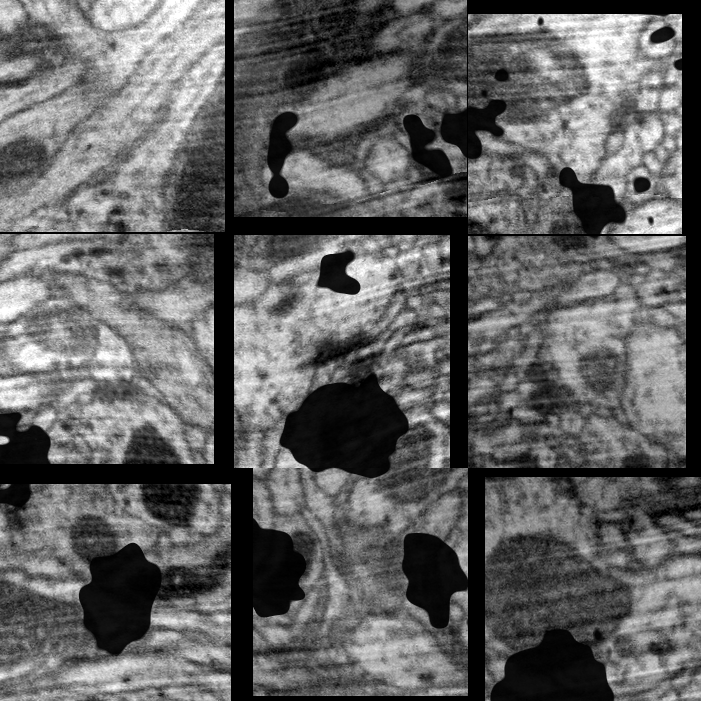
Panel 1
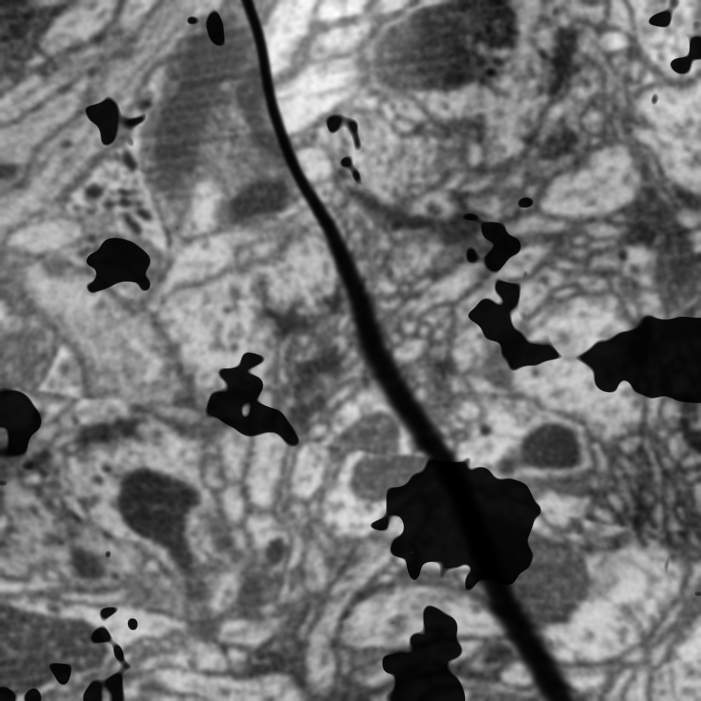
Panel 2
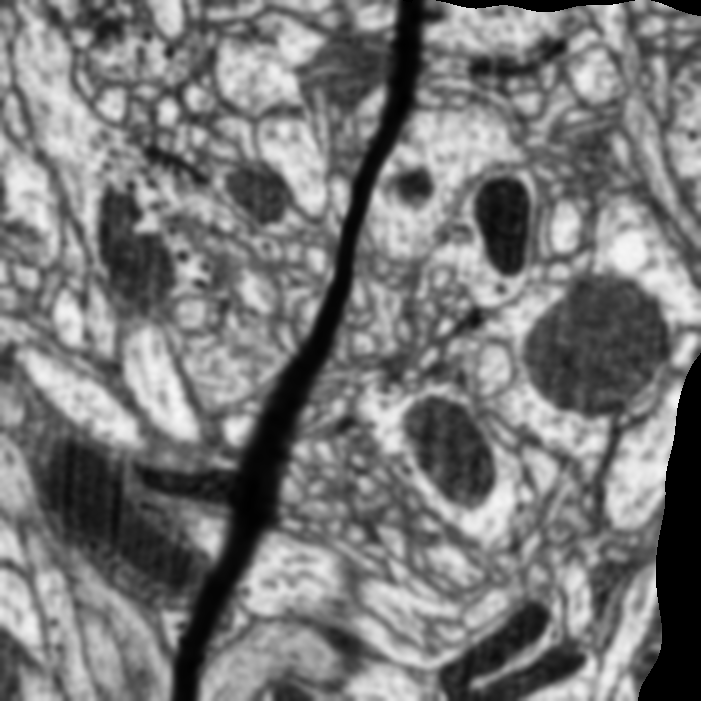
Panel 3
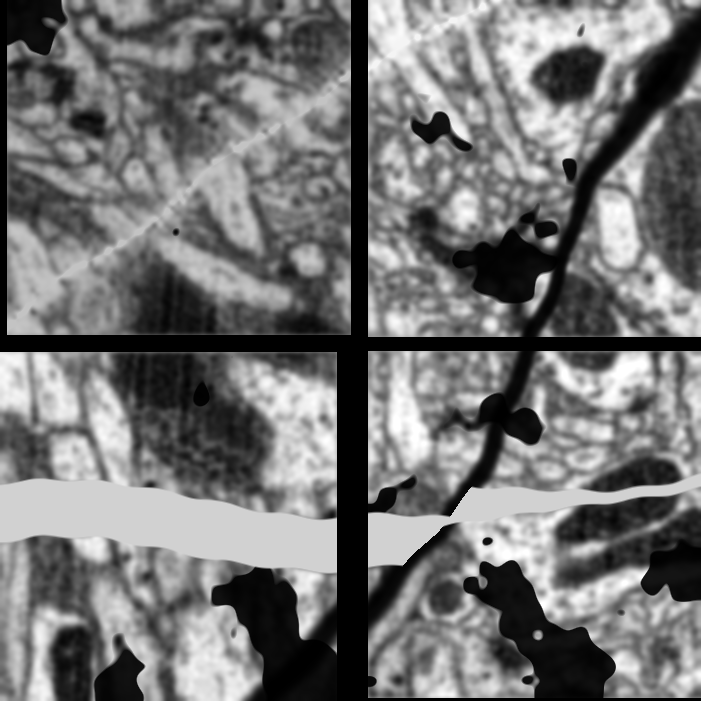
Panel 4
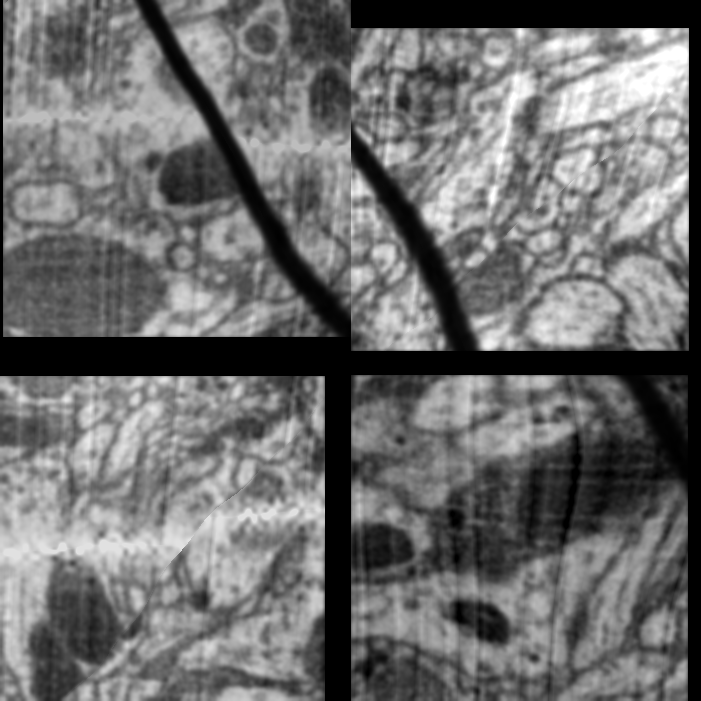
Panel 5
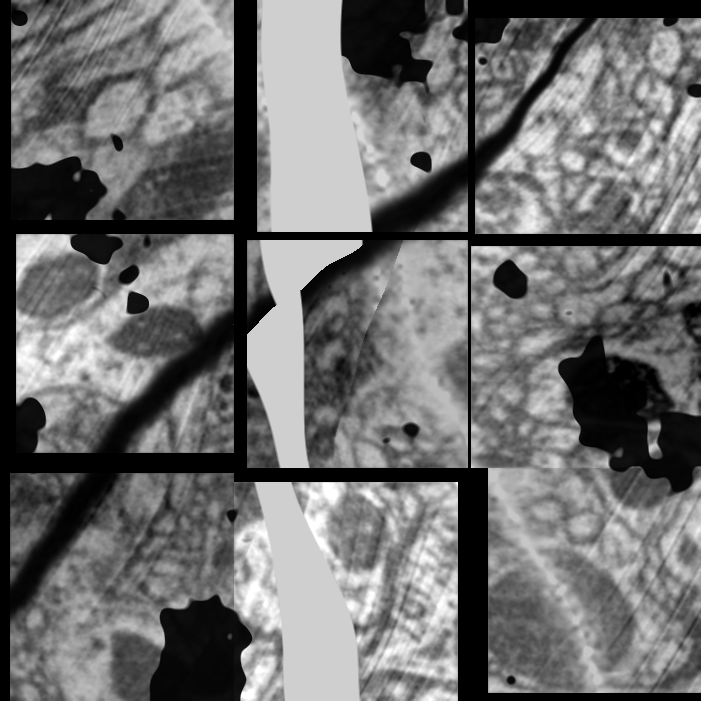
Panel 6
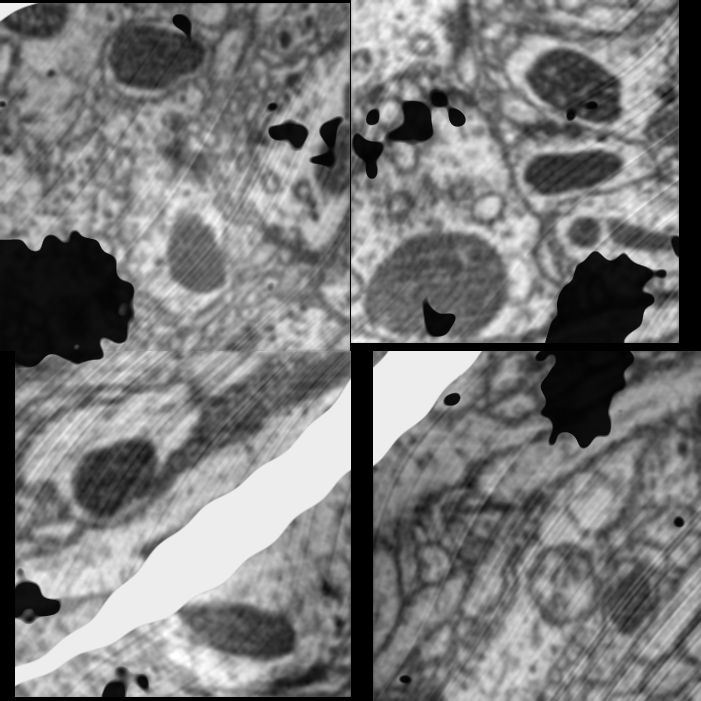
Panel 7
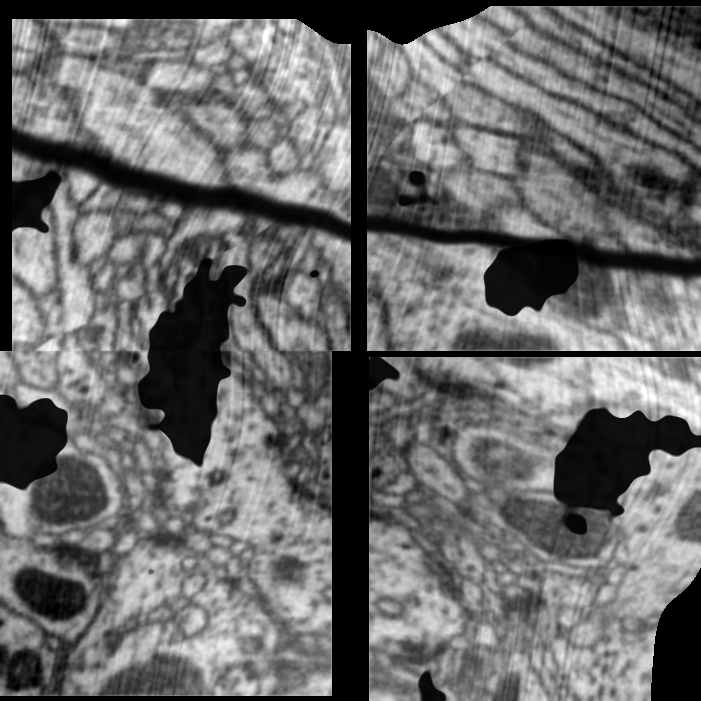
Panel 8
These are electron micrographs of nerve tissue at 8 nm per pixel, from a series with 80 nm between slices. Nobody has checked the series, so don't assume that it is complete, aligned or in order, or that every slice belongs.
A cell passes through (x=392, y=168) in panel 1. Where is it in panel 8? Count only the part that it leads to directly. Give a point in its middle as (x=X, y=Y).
(x=302, y=293)

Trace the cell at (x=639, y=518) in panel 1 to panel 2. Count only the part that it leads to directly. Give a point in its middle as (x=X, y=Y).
(x=556, y=508)

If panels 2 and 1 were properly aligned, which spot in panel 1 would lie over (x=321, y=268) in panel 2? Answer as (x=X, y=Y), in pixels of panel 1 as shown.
(x=373, y=292)

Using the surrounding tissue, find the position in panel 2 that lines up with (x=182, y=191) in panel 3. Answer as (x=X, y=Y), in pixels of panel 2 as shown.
(x=531, y=71)

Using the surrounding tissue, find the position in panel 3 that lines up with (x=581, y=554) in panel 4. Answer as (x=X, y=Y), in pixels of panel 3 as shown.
(x=464, y=695)

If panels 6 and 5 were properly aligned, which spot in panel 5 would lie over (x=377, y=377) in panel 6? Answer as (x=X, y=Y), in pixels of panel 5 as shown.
(x=287, y=404)

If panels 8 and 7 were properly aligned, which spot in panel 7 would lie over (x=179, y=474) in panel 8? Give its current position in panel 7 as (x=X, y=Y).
(x=444, y=13)

